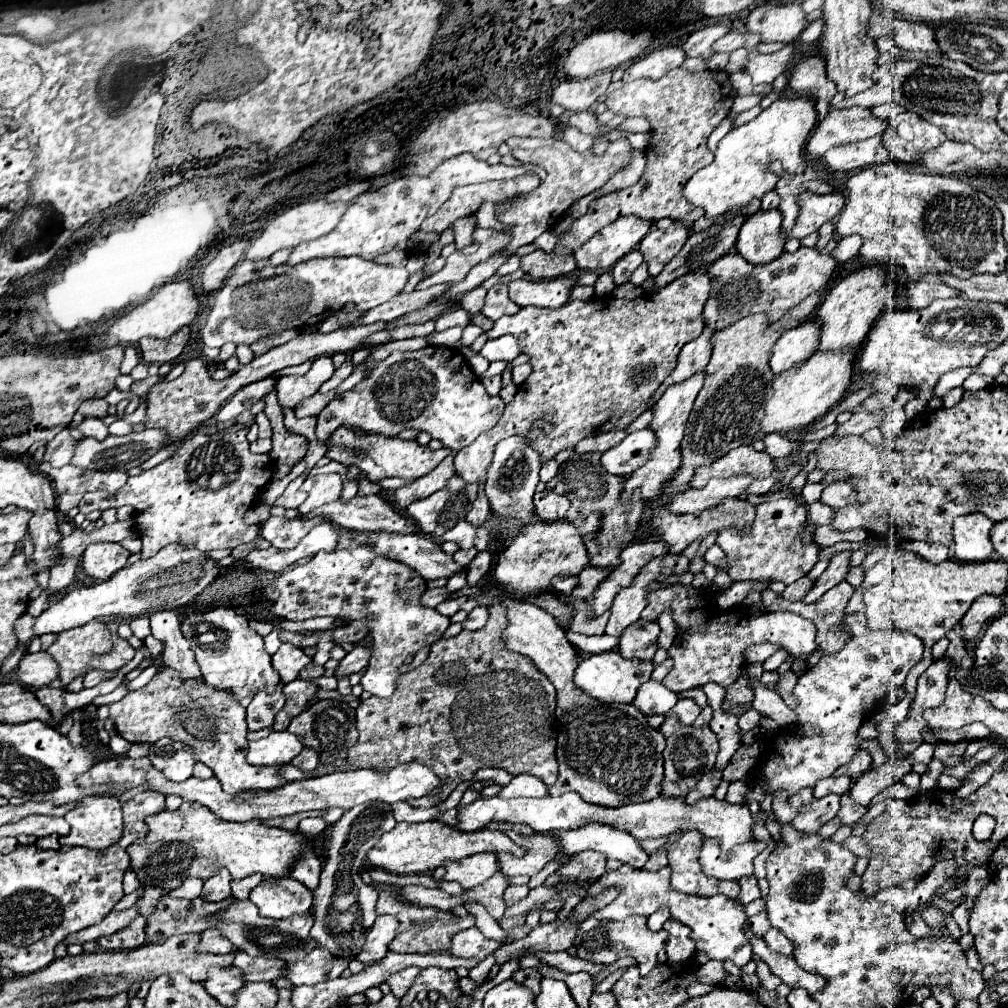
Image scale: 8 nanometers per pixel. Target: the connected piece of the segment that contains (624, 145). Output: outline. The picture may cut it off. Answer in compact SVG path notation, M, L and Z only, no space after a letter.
M556 140L550 146L544 148L536 148L536 150L512 150L512 154L524 162L524 164L538 164L542 166L548 176L546 180L532 190L530 194L524 194L522 200L516 200L516 204L506 212L500 214L498 220L512 224L512 230L508 230L508 234L512 236L510 246L506 248L506 252L514 252L516 248L534 242L540 234L548 232L556 220L562 216L562 212L566 212L572 202L580 200L582 196L598 190L600 186L606 184L606 180L622 166L628 164L630 160L630 142L628 140L616 140L610 142L608 150L602 156L594 156L594 154L580 154L576 150L572 150L564 140Z

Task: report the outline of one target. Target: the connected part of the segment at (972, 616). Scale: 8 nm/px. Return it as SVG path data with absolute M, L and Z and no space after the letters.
M980 596L976 598L976 602L972 604L972 608L966 612L966 616L962 618L962 638L974 640L978 636L978 632L1000 614L1002 610L1002 598L1000 596Z

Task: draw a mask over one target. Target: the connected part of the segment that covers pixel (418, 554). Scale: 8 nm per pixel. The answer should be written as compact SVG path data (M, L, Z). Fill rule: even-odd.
M356 532L356 540L364 542L370 540L374 544L374 550L378 554L390 554L392 558L404 562L406 566L414 568L424 580L436 580L436 578L450 578L456 572L466 572L468 566L460 566L454 562L450 554L446 554L440 546L438 540L432 540L424 534L408 534L408 536L398 536L398 534L386 534L386 532Z

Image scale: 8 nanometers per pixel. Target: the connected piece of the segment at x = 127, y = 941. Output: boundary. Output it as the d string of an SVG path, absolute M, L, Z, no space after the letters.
M138 915L135 920L126 928L116 932L114 936L100 938L96 940L102 950L112 950L112 948L138 948L146 941L145 918Z

